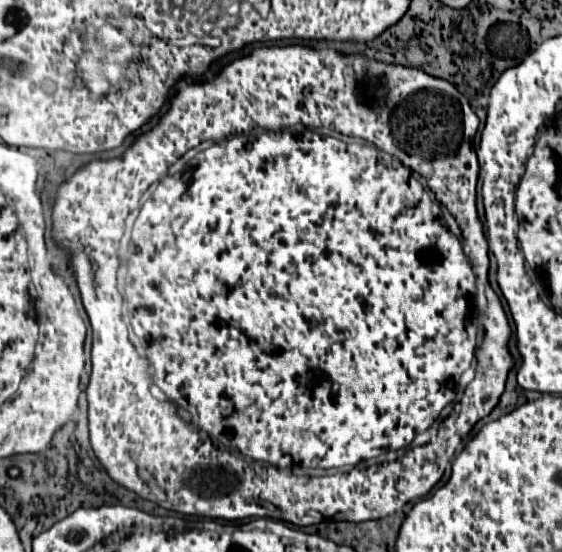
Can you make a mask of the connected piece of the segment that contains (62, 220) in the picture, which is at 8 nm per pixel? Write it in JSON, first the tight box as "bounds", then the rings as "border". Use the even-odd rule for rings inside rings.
{"bounds":[53,45,513,527],"border":[[[291,45],[291,47],[261,47],[261,49],[255,49],[255,51],[253,51],[253,53],[251,53],[251,55],[247,55],[247,57],[241,57],[241,59],[235,59],[235,61],[233,61],[233,63],[229,63],[229,65],[227,65],[227,67],[225,67],[225,69],[223,69],[223,71],[221,71],[221,73],[219,73],[219,75],[217,75],[217,77],[211,77],[211,79],[207,79],[207,81],[205,81],[205,83],[195,83],[195,85],[183,85],[183,87],[181,87],[181,89],[179,89],[179,93],[177,93],[177,95],[175,95],[175,99],[173,99],[173,103],[171,103],[171,109],[169,109],[169,111],[167,111],[167,113],[165,113],[165,115],[163,115],[163,117],[161,117],[161,121],[159,121],[159,123],[157,123],[157,127],[153,127],[153,129],[151,129],[151,131],[149,131],[149,133],[145,133],[145,135],[141,135],[141,137],[137,137],[137,141],[135,141],[135,143],[133,143],[133,147],[129,147],[129,149],[127,149],[127,151],[125,151],[125,155],[123,155],[123,157],[121,157],[121,158],[116,158],[116,159],[111,159],[111,160],[105,160],[105,161],[91,161],[91,163],[89,163],[89,165],[85,165],[85,167],[83,167],[83,169],[79,169],[79,171],[77,171],[77,173],[75,173],[75,175],[73,175],[73,177],[69,177],[69,179],[67,179],[67,181],[65,181],[65,183],[63,183],[63,185],[61,185],[61,187],[59,187],[59,193],[57,193],[57,201],[55,201],[55,207],[53,207],[53,237],[55,237],[55,239],[57,239],[57,243],[61,243],[61,245],[63,245],[63,247],[67,247],[67,249],[69,249],[69,251],[71,251],[71,255],[73,255],[73,269],[75,269],[75,277],[77,277],[77,283],[79,283],[79,291],[81,291],[81,299],[83,299],[83,307],[85,307],[85,311],[87,311],[87,315],[89,315],[89,321],[91,321],[91,327],[93,327],[93,349],[91,349],[91,359],[93,359],[93,373],[91,373],[91,381],[89,381],[89,387],[87,387],[87,401],[89,401],[89,431],[91,431],[91,447],[93,447],[93,451],[95,451],[95,455],[97,455],[97,457],[99,457],[99,461],[101,461],[101,465],[103,465],[103,467],[105,467],[105,469],[107,469],[107,473],[109,473],[109,477],[111,477],[111,479],[115,479],[115,481],[117,481],[117,483],[119,483],[119,485],[123,485],[123,487],[127,487],[127,489],[131,489],[131,491],[135,491],[135,493],[137,493],[137,495],[141,495],[141,497],[145,497],[145,499],[151,499],[151,493],[147,493],[147,491],[145,491],[145,493],[143,493],[143,481],[141,481],[141,477],[139,477],[139,471],[137,471],[137,463],[135,463],[135,461],[133,461],[133,457],[135,457],[135,459],[137,459],[137,461],[139,461],[139,465],[141,465],[141,467],[143,467],[143,469],[147,469],[147,471],[151,471],[151,473],[153,473],[153,475],[155,475],[155,477],[157,477],[157,481],[159,481],[159,485],[161,485],[161,487],[163,487],[163,489],[165,489],[165,495],[167,495],[167,507],[169,507],[169,509],[175,509],[175,511],[179,511],[179,513],[187,513],[187,515],[203,515],[203,517],[211,517],[211,519],[225,519],[225,521],[239,521],[239,519],[247,519],[247,517],[269,517],[269,519],[277,519],[277,521],[285,521],[285,523],[293,523],[293,525],[297,525],[297,527],[305,527],[305,525],[313,525],[313,523],[321,523],[321,517],[323,517],[323,519],[335,519],[335,521],[353,521],[353,523],[361,523],[361,521],[369,521],[369,519],[381,519],[381,517],[387,517],[387,515],[393,515],[393,513],[397,513],[397,511],[401,511],[401,509],[403,509],[403,507],[405,507],[405,505],[407,505],[407,503],[411,503],[411,501],[415,501],[415,499],[419,499],[419,497],[425,497],[425,495],[427,495],[427,493],[429,493],[429,491],[431,491],[431,489],[433,489],[433,487],[435,487],[435,483],[437,483],[437,481],[439,481],[439,479],[441,479],[441,477],[443,477],[443,473],[445,473],[445,469],[447,469],[447,465],[449,465],[449,461],[451,461],[451,457],[453,457],[453,453],[455,453],[455,449],[457,449],[457,445],[459,445],[459,443],[461,443],[461,441],[463,441],[463,439],[465,439],[465,437],[467,437],[467,433],[469,433],[469,431],[471,431],[471,429],[473,429],[473,425],[475,425],[475,423],[477,423],[477,421],[479,421],[479,419],[483,419],[483,417],[487,417],[487,415],[489,415],[489,413],[491,413],[491,411],[493,411],[493,407],[495,407],[495,405],[497,405],[497,401],[499,401],[499,397],[501,397],[501,393],[503,393],[503,389],[505,389],[505,379],[507,379],[507,373],[509,373],[509,369],[511,369],[511,367],[513,367],[513,357],[511,357],[511,355],[509,355],[509,349],[507,349],[507,341],[509,341],[509,337],[511,337],[511,329],[509,329],[509,323],[507,323],[507,317],[505,317],[505,311],[503,311],[503,307],[501,307],[501,301],[499,301],[499,299],[497,299],[497,295],[487,295],[487,297],[489,297],[489,299],[487,299],[487,311],[485,311],[485,315],[483,315],[483,321],[485,321],[485,337],[483,337],[483,341],[481,341],[481,345],[479,345],[479,349],[477,349],[477,353],[475,353],[475,343],[477,343],[477,333],[475,333],[475,323],[473,323],[473,315],[471,315],[471,293],[473,293],[473,289],[475,289],[475,275],[473,275],[473,271],[471,271],[471,265],[473,265],[473,267],[489,267],[489,257],[487,257],[487,239],[485,239],[485,235],[483,235],[483,227],[481,227],[481,221],[479,221],[479,217],[477,217],[477,207],[475,207],[475,189],[477,189],[477,175],[479,175],[479,163],[477,163],[477,155],[475,155],[475,149],[473,149],[473,135],[475,135],[475,133],[477,133],[477,127],[479,127],[479,119],[477,119],[477,115],[475,115],[475,113],[473,113],[473,109],[471,109],[471,107],[469,107],[469,103],[467,103],[467,99],[465,99],[465,97],[463,97],[463,95],[461,95],[461,93],[459,93],[459,91],[457,91],[457,89],[455,89],[455,87],[451,87],[451,83],[447,83],[447,81],[441,81],[441,79],[435,79],[435,77],[431,77],[431,75],[427,75],[427,73],[425,73],[425,71],[421,71],[421,69],[409,69],[409,67],[401,67],[401,65],[387,65],[387,63],[377,63],[377,61],[371,61],[371,59],[365,59],[365,57],[361,57],[361,55],[351,55],[351,57],[345,57],[345,55],[339,55],[339,53],[337,53],[337,51],[331,51],[331,49],[309,49],[309,47],[301,47],[301,45]],[[204,141],[211,141],[211,142],[212,142],[212,143],[213,143],[213,145],[211,145],[211,147],[209,147],[209,148],[207,148],[207,149],[205,149],[205,150],[202,150],[202,151],[199,151],[199,152],[198,152],[198,153],[197,153],[197,157],[193,157],[193,161],[191,161],[191,162],[189,162],[189,166],[188,166],[188,168],[187,168],[187,169],[186,169],[186,170],[184,170],[184,171],[181,171],[181,172],[177,172],[177,173],[176,173],[176,174],[174,174],[174,175],[170,175],[170,174],[169,174],[169,173],[168,173],[168,170],[169,170],[169,168],[170,168],[170,167],[171,167],[171,166],[172,166],[172,165],[174,165],[174,164],[175,164],[175,163],[176,163],[176,162],[177,162],[177,161],[179,161],[179,159],[181,159],[181,158],[182,158],[182,157],[183,157],[183,155],[185,155],[185,153],[187,153],[187,151],[189,151],[189,150],[191,150],[191,149],[194,149],[194,148],[197,148],[197,147],[198,147],[198,146],[199,146],[199,143],[203,143],[203,142],[204,142]],[[399,153],[405,153],[405,155],[409,155],[409,157],[419,157],[419,155],[421,155],[421,159],[423,159],[423,162],[422,162],[422,164],[421,164],[421,166],[420,166],[420,175],[421,175],[421,176],[422,176],[422,178],[423,178],[423,179],[425,179],[425,180],[426,180],[426,189],[427,189],[427,190],[428,190],[428,189],[431,189],[431,191],[433,191],[433,193],[435,193],[435,197],[437,197],[437,201],[439,201],[439,203],[443,203],[443,205],[445,205],[445,207],[447,207],[447,209],[449,209],[449,211],[451,211],[451,215],[453,215],[453,217],[455,217],[455,219],[457,219],[457,223],[459,223],[459,229],[461,229],[461,235],[463,235],[463,239],[465,239],[465,241],[467,241],[467,245],[469,245],[469,247],[467,247],[467,257],[469,257],[469,259],[467,259],[467,257],[465,257],[465,253],[463,253],[463,249],[461,249],[461,241],[459,241],[459,239],[457,239],[457,237],[455,237],[455,235],[453,235],[453,233],[451,233],[451,231],[449,231],[449,229],[447,229],[447,223],[445,223],[445,219],[443,219],[443,215],[441,215],[441,207],[439,207],[439,203],[437,203],[437,201],[433,201],[433,199],[431,199],[431,197],[429,197],[429,195],[427,195],[427,191],[425,191],[425,189],[423,189],[423,185],[421,185],[421,183],[419,183],[419,181],[417,181],[417,179],[415,179],[415,177],[413,177],[413,173],[411,173],[411,169],[405,169],[405,167],[401,167],[401,163],[399,163],[399,161],[397,161],[397,159],[395,159],[395,155],[399,155]],[[453,399],[455,399],[455,400],[456,400],[456,401],[455,401],[455,402],[457,402],[457,401],[459,401],[459,403],[455,403],[455,407],[453,407],[453,406],[448,406],[448,407],[445,407],[445,405],[447,405],[447,403],[451,403],[451,401],[453,401]],[[188,411],[189,411],[189,413],[191,413],[191,421],[185,421],[185,419],[183,419],[183,417],[181,417],[181,415],[179,415],[179,413],[188,413]],[[199,429],[205,429],[205,431],[207,431],[207,433],[209,433],[209,435],[213,435],[213,437],[215,437],[215,439],[217,439],[217,441],[219,441],[219,443],[223,443],[223,445],[225,445],[225,447],[237,447],[237,449],[239,449],[239,451],[241,451],[241,453],[243,453],[243,455],[247,455],[247,457],[251,457],[251,459],[253,459],[253,461],[243,461],[243,459],[239,459],[239,457],[237,457],[237,455],[235,455],[235,453],[231,453],[231,451],[227,451],[227,449],[225,449],[225,447],[221,447],[221,445],[217,445],[217,443],[215,443],[215,441],[213,441],[213,443],[211,443],[211,441],[207,441],[207,439],[205,439],[205,441],[203,441],[203,439],[201,439],[201,435],[200,435],[200,434],[199,434]],[[411,441],[413,441],[413,442],[412,442],[412,444],[411,444],[411,446],[412,446],[412,447],[413,447],[413,449],[407,449],[407,451],[405,451],[405,453],[403,453],[403,455],[401,455],[401,457],[387,457],[387,455],[386,455],[386,454],[383,454],[383,455],[381,455],[381,456],[379,456],[379,457],[377,457],[377,458],[374,458],[374,459],[372,459],[372,460],[367,460],[367,461],[366,461],[366,465],[367,465],[367,466],[371,466],[371,467],[363,467],[363,465],[359,465],[359,467],[353,467],[353,463],[357,463],[357,461],[365,461],[365,459],[371,459],[371,457],[373,457],[373,453],[385,453],[385,451],[397,451],[397,449],[401,449],[401,447],[407,447],[407,445],[409,445],[409,443],[411,443]],[[303,445],[307,445],[307,455],[309,455],[309,459],[307,459],[307,461],[305,461],[305,459],[303,459],[303,455],[305,455],[305,447],[303,447]],[[297,463],[311,463],[311,467],[313,467],[313,469],[315,469],[315,467],[323,467],[323,469],[333,469],[333,467],[345,467],[345,469],[337,469],[337,471],[335,471],[335,473],[329,473],[329,475],[323,475],[323,477],[311,477],[311,475],[295,475],[295,473],[293,473],[293,471],[291,471],[291,467],[293,467],[293,465],[297,465]]]}

